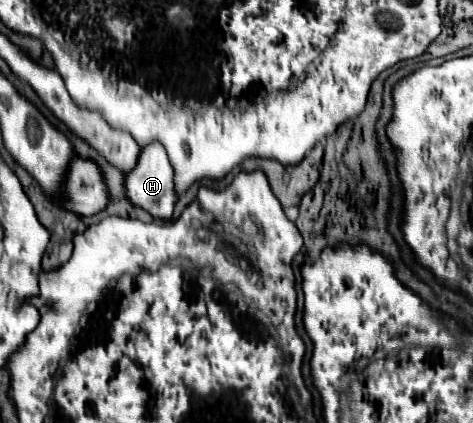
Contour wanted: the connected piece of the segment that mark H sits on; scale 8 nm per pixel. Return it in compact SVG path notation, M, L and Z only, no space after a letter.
M154 141L148 143L138 159L136 169L132 169L130 173L126 173L126 195L128 199L146 209L148 213L152 213L154 217L162 217L162 219L170 219L174 205L176 205L176 185L174 185L174 167L166 155L166 149L162 147L162 143Z

